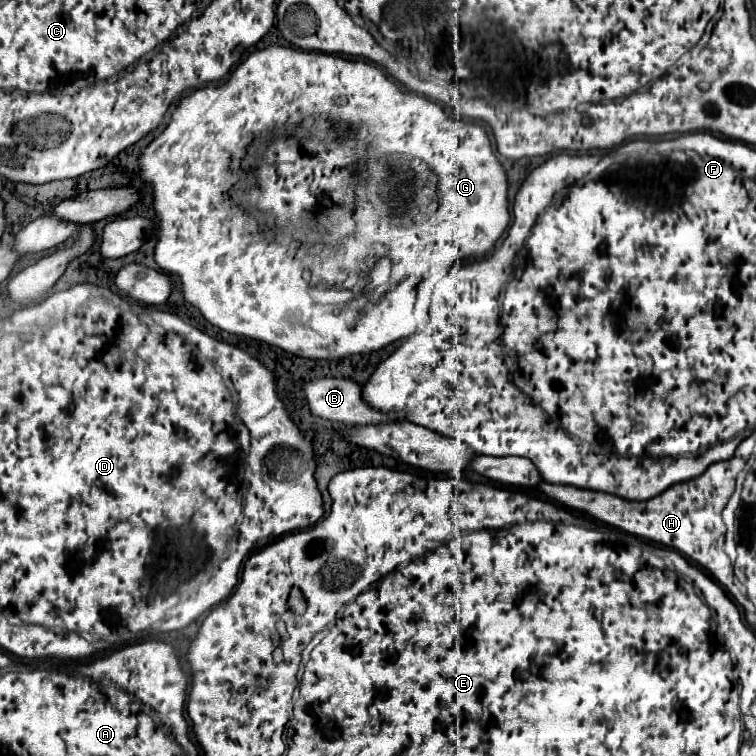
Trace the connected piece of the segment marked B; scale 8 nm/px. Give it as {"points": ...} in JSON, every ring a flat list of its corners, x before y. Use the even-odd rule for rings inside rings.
{"points":[[316,378,302,384,302,398,308,402,310,412,318,418,346,424,374,424,374,422,392,422,398,416,384,416,374,408,368,408,360,396,360,386,346,378]]}

